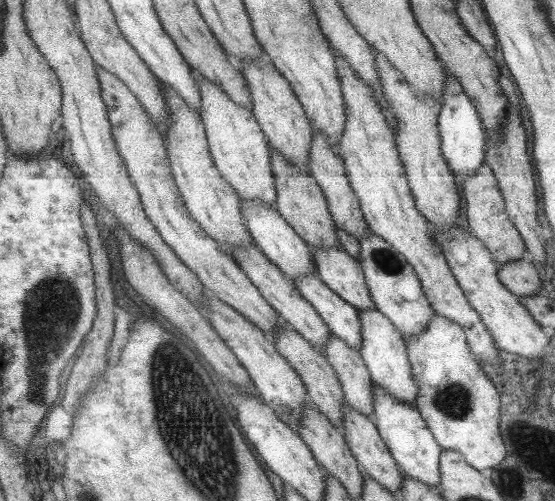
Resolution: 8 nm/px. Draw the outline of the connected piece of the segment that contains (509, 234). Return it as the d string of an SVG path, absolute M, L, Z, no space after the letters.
M485 163L479 169L475 169L475 173L463 181L461 188L465 203L467 203L467 221L470 231L491 252L494 261L498 265L505 265L511 261L522 260L526 246L519 231L507 215L504 197L491 166Z

